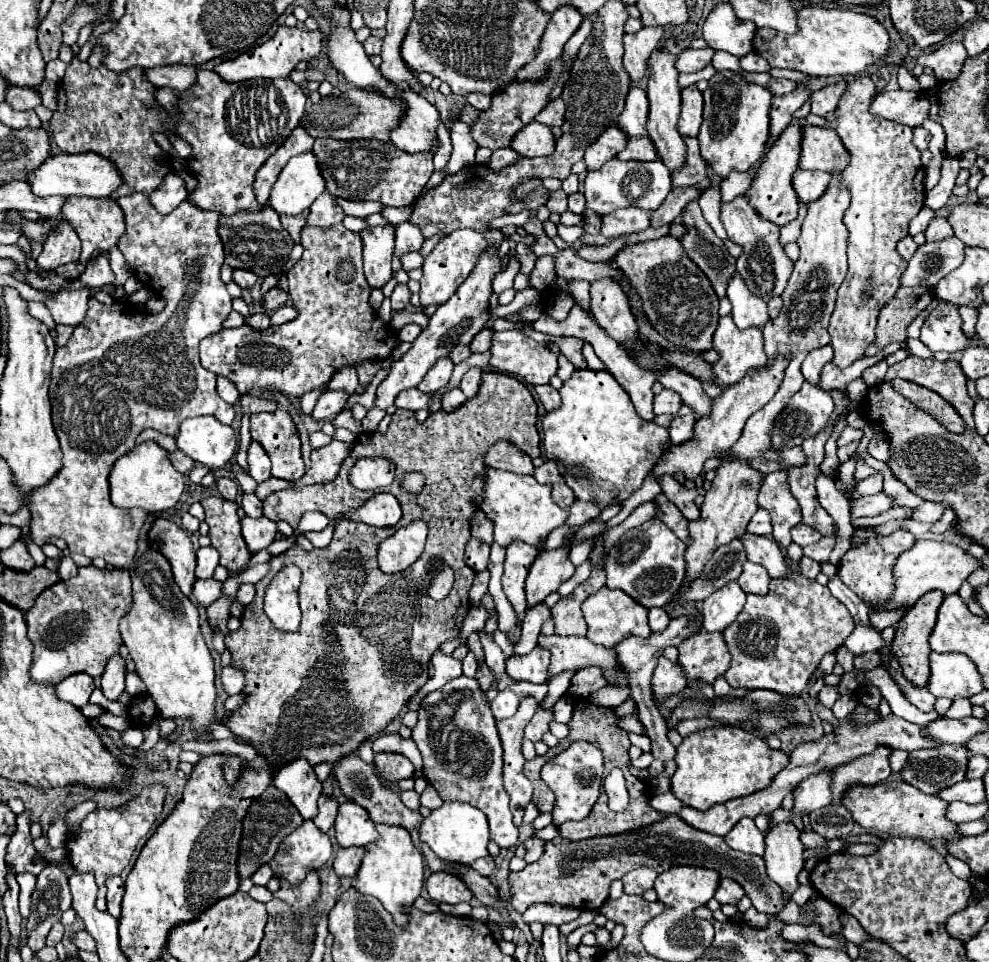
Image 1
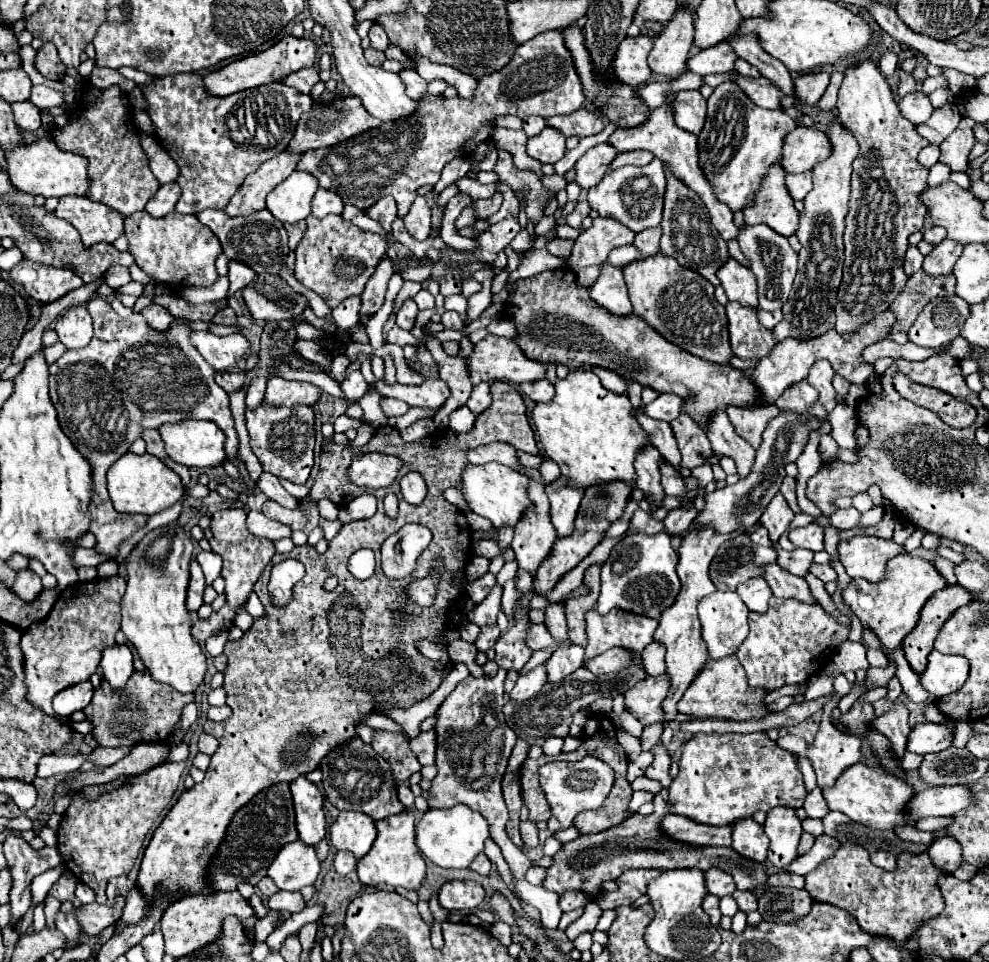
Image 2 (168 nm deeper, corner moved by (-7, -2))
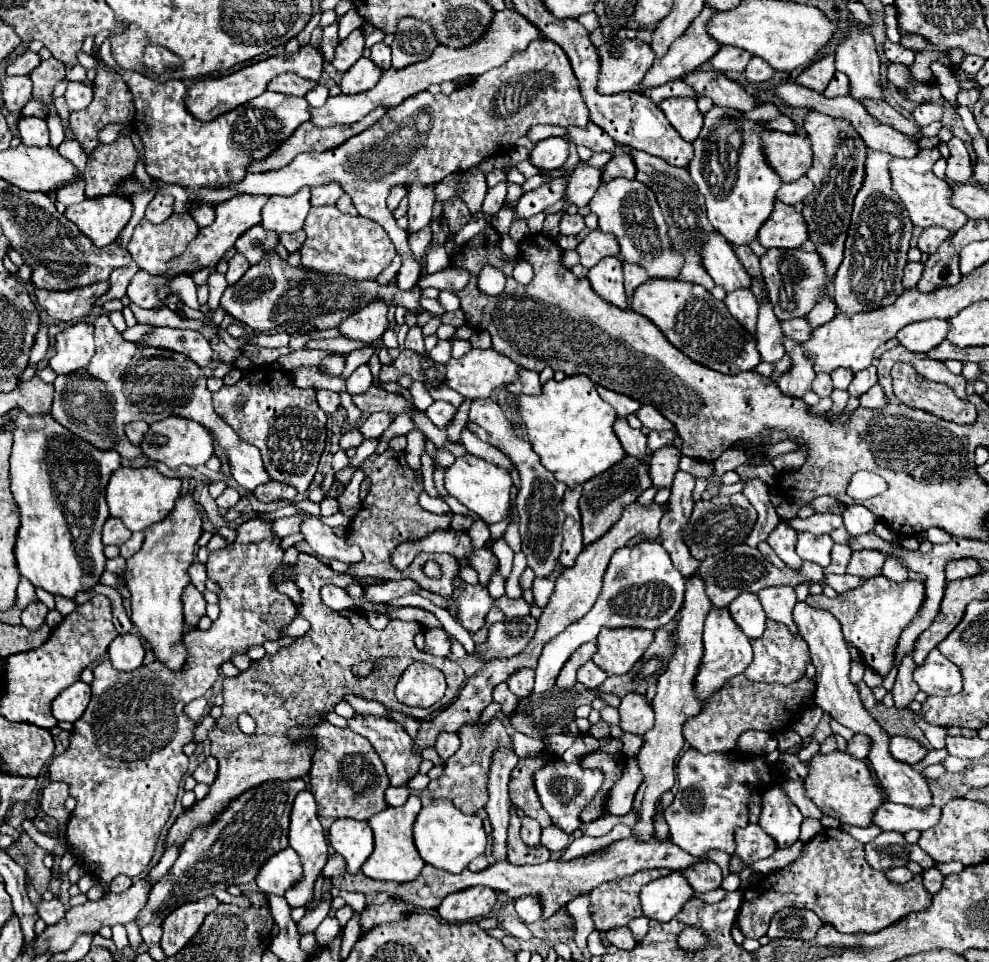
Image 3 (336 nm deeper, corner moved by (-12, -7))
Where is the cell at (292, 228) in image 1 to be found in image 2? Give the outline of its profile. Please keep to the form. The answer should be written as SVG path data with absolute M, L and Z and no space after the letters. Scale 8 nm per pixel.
M300 221L300 223L296 223L296 225L284 225L284 229L288 231L288 247L294 251L294 247L300 243L300 239L302 239L302 235L304 235L304 231L306 231L306 223L304 221Z

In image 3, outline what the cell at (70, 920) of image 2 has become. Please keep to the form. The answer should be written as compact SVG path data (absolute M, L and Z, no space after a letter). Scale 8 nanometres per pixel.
M43 900L39 904L39 918L45 920L45 924L57 924L65 916L65 906L59 900Z

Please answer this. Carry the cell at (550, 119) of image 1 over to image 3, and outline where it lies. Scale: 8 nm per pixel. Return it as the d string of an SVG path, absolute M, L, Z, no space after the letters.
M589 122L585 128L567 128L567 140L577 146L587 146L593 152L615 150L615 140L611 140L611 136L607 136L607 132L593 122Z

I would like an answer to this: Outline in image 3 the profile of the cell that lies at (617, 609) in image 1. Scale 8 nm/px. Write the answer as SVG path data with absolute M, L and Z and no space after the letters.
M602 628L593 662L609 676L625 674L654 640L654 631L643 628Z

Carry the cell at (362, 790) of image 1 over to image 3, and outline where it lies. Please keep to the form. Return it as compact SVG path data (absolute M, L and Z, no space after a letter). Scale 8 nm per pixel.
M321 722L313 730L291 728L287 736L291 740L299 740L303 736L317 738L311 768L311 792L315 794L319 816L369 820L387 808L387 802L383 800L383 792L391 786L387 772L379 760L379 754L375 754L375 748L371 748L371 742L363 736L351 732L349 728L337 728L329 722Z

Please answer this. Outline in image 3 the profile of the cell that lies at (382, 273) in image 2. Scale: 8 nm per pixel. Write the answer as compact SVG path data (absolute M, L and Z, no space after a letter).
M373 300L353 316L349 316L341 326L341 334L351 340L371 344L379 340L387 328L387 304L383 300Z

